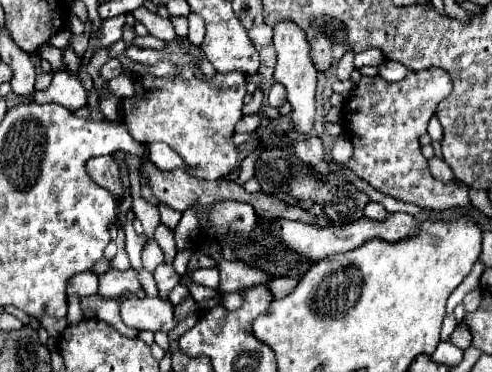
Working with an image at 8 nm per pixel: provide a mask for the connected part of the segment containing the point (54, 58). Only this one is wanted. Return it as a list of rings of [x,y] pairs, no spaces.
[[[41,45],[41,59],[47,59],[53,67],[53,73],[57,71],[65,71],[67,65],[63,61],[63,51],[57,49],[57,47],[51,47],[51,45]]]

